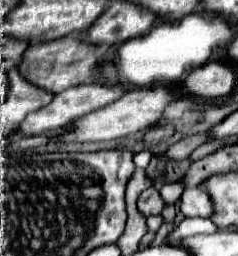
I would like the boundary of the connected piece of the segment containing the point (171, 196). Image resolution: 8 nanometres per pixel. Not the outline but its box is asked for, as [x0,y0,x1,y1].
[161,184,183,204]

